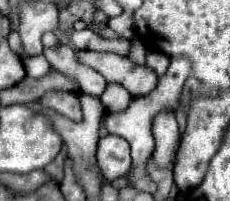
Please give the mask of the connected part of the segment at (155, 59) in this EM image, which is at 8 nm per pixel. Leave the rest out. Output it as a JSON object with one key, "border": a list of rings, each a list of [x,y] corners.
{"border":[[[151,50],[151,52],[147,52],[145,66],[149,66],[157,76],[161,76],[161,74],[165,74],[165,70],[167,70],[167,66],[169,66],[169,56]]]}

